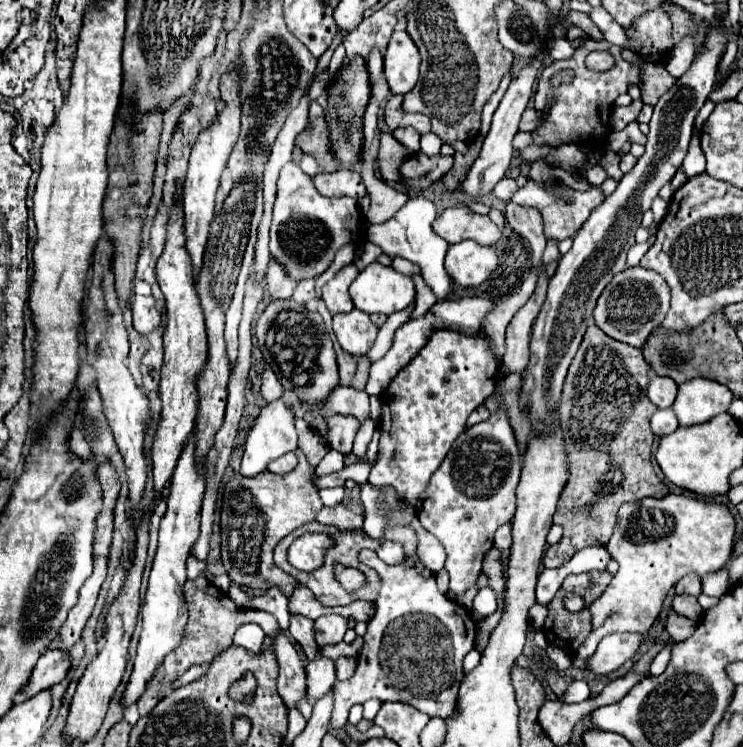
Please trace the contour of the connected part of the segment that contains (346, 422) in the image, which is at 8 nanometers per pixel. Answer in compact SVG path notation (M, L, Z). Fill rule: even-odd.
M327 414L325 422L327 422L329 446L341 454L349 454L353 448L353 438L359 430L359 420L355 420L355 416Z

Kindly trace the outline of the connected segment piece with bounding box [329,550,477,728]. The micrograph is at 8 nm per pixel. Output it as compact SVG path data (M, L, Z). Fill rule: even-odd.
M361 550L359 560L371 566L381 578L381 592L375 602L375 616L369 622L365 644L357 656L353 678L335 682L331 726L347 724L349 708L369 698L381 702L403 702L429 716L447 718L455 708L459 682L463 678L463 658L473 650L477 624L469 610L449 600L437 590L435 572L431 572L417 552L405 556L397 566L381 562L371 550Z

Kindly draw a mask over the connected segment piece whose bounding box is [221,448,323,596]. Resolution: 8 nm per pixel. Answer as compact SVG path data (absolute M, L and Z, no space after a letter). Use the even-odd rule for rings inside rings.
M299 448L295 454L299 464L287 474L273 474L267 470L253 478L235 474L225 484L221 502L221 560L231 582L237 586L259 590L279 586L287 596L291 596L291 592L299 586L287 572L275 566L273 550L283 536L307 522L313 522L315 514L323 508L323 502L313 484L315 470Z

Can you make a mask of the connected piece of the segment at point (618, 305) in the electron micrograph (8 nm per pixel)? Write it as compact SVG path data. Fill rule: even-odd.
M633 266L623 272L619 272L603 290L603 294L597 300L593 318L595 324L611 338L641 348L647 334L655 330L663 322L663 316L669 310L669 298L671 290L669 284L655 274L655 270L647 270L643 266Z

